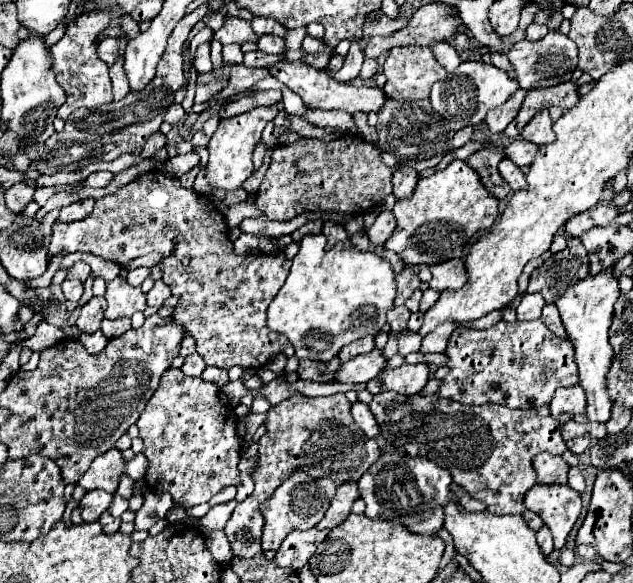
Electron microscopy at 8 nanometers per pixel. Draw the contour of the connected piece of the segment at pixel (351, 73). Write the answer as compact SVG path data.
M352 42L350 52L348 52L348 56L344 60L344 66L334 74L334 78L338 82L350 82L350 80L358 78L360 68L362 68L362 62L364 62L364 54L360 50L360 42Z

